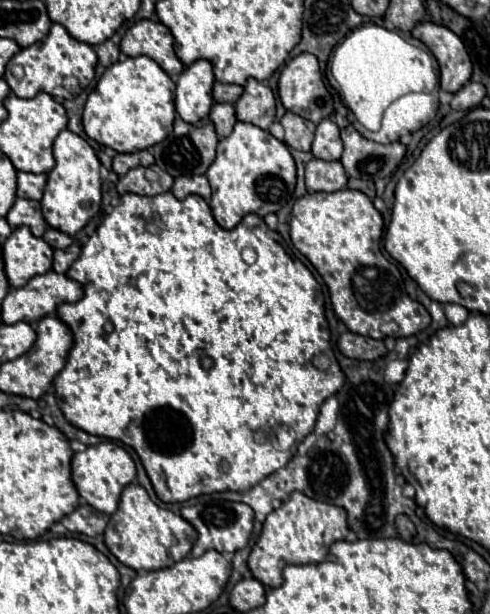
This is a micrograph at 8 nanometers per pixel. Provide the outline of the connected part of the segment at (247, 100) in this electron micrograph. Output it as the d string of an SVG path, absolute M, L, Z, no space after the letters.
M248 79L242 97L234 103L236 119L242 123L252 123L260 129L268 129L268 123L274 121L276 101L266 83Z

